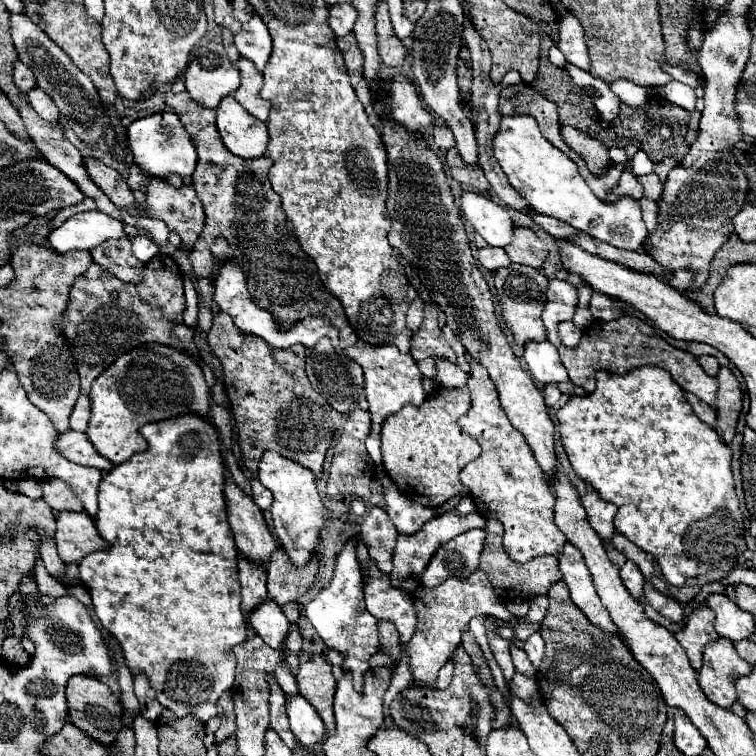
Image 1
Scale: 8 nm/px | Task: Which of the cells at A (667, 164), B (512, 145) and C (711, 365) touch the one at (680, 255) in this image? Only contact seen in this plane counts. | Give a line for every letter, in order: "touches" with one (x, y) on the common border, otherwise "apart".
A: touches (670, 171)
B: touches (645, 239)
C: apart

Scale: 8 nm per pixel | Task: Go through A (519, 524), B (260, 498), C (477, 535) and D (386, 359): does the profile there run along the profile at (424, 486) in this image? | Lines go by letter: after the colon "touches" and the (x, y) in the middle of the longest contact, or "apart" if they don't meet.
A: touches (468, 436)
B: apart
C: apart
D: touches (385, 422)

